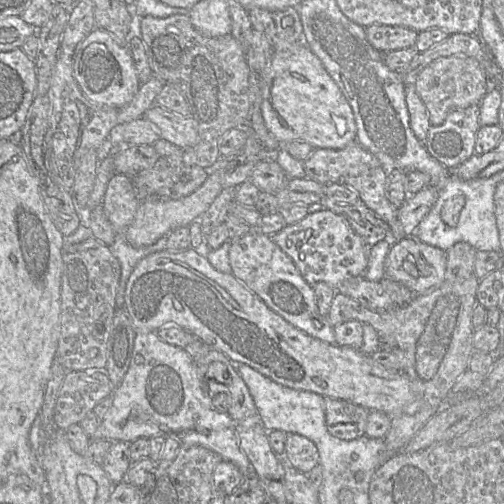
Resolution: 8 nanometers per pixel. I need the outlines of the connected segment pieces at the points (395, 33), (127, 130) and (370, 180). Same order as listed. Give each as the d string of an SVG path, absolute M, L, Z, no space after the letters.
M374 24L365 28L368 42L379 52L389 52L414 46L418 32L402 26Z
M141 116L128 123L115 126L109 138L113 146L150 145L159 140L160 135L156 125Z
M358 165L348 171L348 174L343 178L342 182L357 191L365 205L389 225L391 233L394 236L394 242L397 242L399 239L407 236L398 219L399 208L391 204L385 195L387 175L388 171L382 166L370 168L368 165Z

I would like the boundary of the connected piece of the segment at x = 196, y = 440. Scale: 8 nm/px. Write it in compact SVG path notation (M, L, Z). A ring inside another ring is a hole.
M157 331L137 332L131 363L122 382L114 389L112 398L112 406L104 415L97 430L90 436L91 440L105 439L132 443L142 437L148 439L157 436L174 438L180 445L210 449L219 454L223 461L233 463L245 477L253 475L252 465L240 449L235 422L227 413L216 409L209 397L209 392L205 394L203 391L196 362L184 349L162 341ZM138 354L144 358L142 364L136 363Z

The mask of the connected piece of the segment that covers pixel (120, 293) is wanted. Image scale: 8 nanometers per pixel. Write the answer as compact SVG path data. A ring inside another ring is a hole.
M124 232L116 233L114 242L109 246L121 266L121 276L115 298L116 308L124 307L126 286L137 263L149 254L165 250L166 242L167 236L164 236L152 245L135 248L128 243Z

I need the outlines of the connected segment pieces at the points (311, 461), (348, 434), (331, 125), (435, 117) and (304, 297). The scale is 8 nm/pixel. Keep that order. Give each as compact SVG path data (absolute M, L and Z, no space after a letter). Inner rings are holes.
M287 433L283 456L303 473L308 473L319 464L316 445L310 439L296 433Z
M325 398L325 421L328 432L342 440L352 440L365 435L370 410L351 402Z
M305 42L273 51L262 90L262 116L280 142L300 141L314 149L344 149L357 141L352 107L320 59Z
M456 54L440 57L428 64L419 73L415 86L417 94L429 112L431 125L438 126L444 123L451 112L480 104L491 84L486 72L475 58Z
M255 228L230 242L232 274L260 297L274 312L308 335L335 344L333 326L319 313L312 285L304 280L292 259L271 239Z

